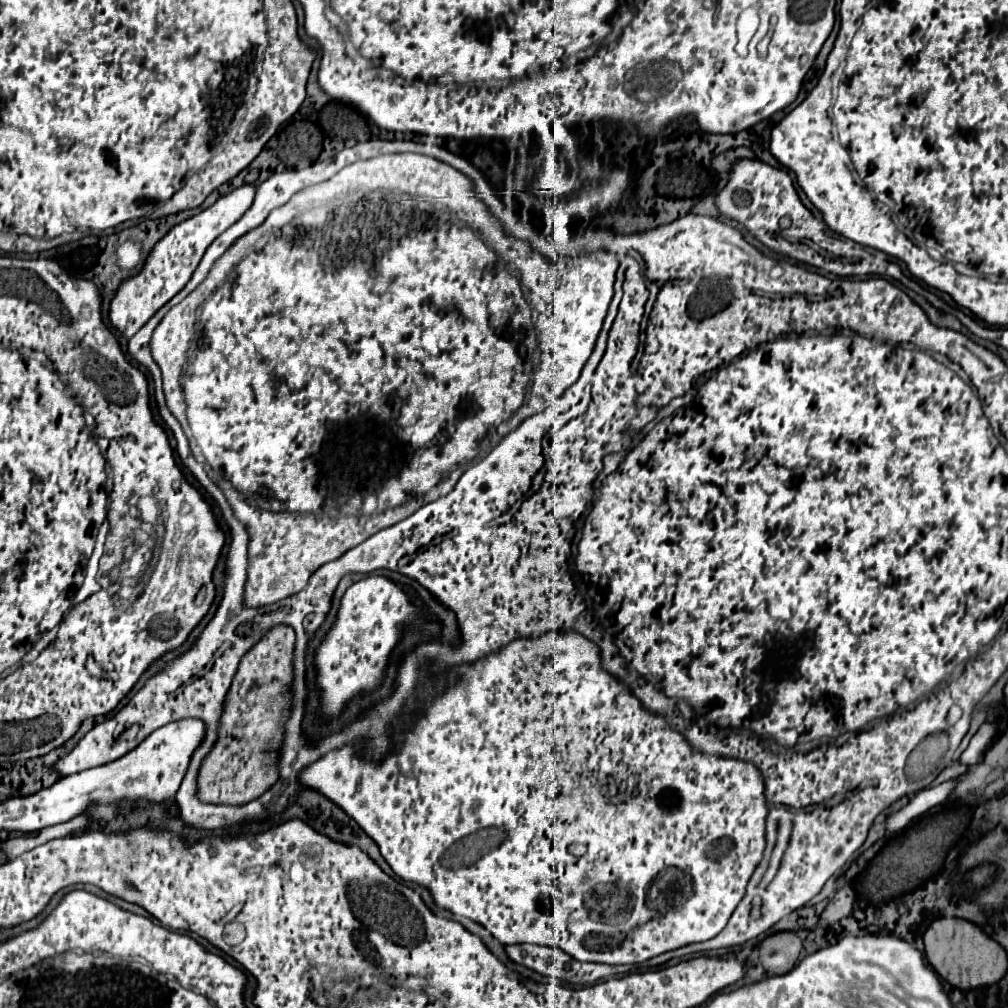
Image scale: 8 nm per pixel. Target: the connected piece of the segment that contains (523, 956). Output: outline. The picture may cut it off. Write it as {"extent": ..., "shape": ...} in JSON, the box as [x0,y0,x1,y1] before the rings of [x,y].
{"extent":[506,944,630,984],"shape":[[[534,944],[506,946],[506,954],[516,964],[522,964],[538,974],[550,976],[554,980],[570,982],[570,984],[594,984],[600,980],[608,980],[616,974],[630,972],[630,966],[578,962],[558,948],[548,948],[538,944],[536,946]]]}

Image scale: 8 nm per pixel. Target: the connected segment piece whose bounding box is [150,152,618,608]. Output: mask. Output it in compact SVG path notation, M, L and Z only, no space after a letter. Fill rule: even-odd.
M404 152L404 154L384 154L384 156L378 156L378 158L372 158L372 160L366 160L366 162L356 162L356 164L350 164L350 166L346 166L346 168L344 168L344 170L340 170L340 172L338 172L338 174L336 174L336 178L334 178L334 180L336 180L336 186L330 186L330 184L318 184L318 186L312 186L312 188L310 188L310 190L306 190L306 192L300 192L300 194L296 194L296 196L294 196L294 198L292 198L292 200L290 200L290 202L288 202L288 204L284 204L284 206L280 206L280 208L276 208L276 210L272 210L272 212L270 212L270 216L268 216L268 218L266 218L266 220L264 220L264 224L260 224L260 226L258 226L258 228L254 228L254 230L250 230L250 232L248 232L248 234L246 234L246 236L240 236L240 238L238 238L238 240L236 240L236 242L234 242L234 244L232 244L232 246L230 246L230 248L228 248L228 252L226 252L226 254L224 254L224 256L222 256L222 258L220 258L220 260L216 260L216 264L214 264L214 266L212 266L212 270L210 270L210 274L208 274L208 276L206 276L206 280L204 280L204 282L202 282L202 284L200 284L200 286L198 286L198 288L196 288L196 290L194 290L194 292L190 292L190 294L188 294L188 296L186 296L186 298L184 298L184 300L182 300L182 302L180 302L180 304L176 304L176 306L174 306L174 308L170 308L170 310L168 310L168 314L166 314L166 316L164 316L164 318L162 318L162 322L160 322L160 324L158 324L158 326L156 326L156 330L154 330L154 334L152 334L152 340L150 340L150 352L152 352L152 358L154 358L154 362L156 362L156 364L158 364L158 366L160 366L160 370L162 370L162 384L164 384L164 394L166 394L166 404L168 404L168 408L170 408L170 412L172 412L172 414L174 414L174 416L176 416L176 420L178 420L178 422L180 422L180 426L182 426L182 430L184 430L184 434L186 434L186 437L187 437L187 439L188 439L188 441L189 441L189 446L190 446L190 449L191 449L191 452L192 452L192 455L193 455L193 456L194 456L194 457L195 457L195 459L197 459L197 460L201 460L201 461L202 461L202 462L204 462L204 463L206 463L206 460L208 460L208 464L210 464L210 468L212 468L212 470L218 470L218 468L220 468L220 470L219 470L219 471L220 471L220 473L221 473L221 475L222 475L222 474L223 474L223 475L222 475L222 477L223 477L223 478L224 478L224 479L222 479L222 480L220 480L220 481L218 481L218 482L216 482L216 484L218 484L218 486L220 486L220 488L222 488L222 492L224 492L224 496L226 496L226 500L228 500L228 504L230 504L230 506L232 506L232 510L234 510L234 516L236 516L236 518L238 518L238 520L240 520L240 522L242 522L242 524L244 524L244 526L246 526L246 532L248 532L248 536L250 536L250 544L248 544L248 578L246 578L246 584L244 584L244 606L246 606L246 608L262 608L262 606L268 606L268 604L274 604L274 602L278 602L278 600L284 600L284 598L288 598L288 596L292 596L292 594L296 594L296 592L300 592L300 590L302 590L302 588L304 588L304 586L306 586L306 582L308 582L308 578L310 578L310 576L312 576L312 574L314 574L314 572L316 572L316 570L318 570L318 568L320 568L320 566L322 566L322 564L326 564L326 562L330 562L330 560L336 560L336 558L340 558L340 556L342 556L342 554L344 554L344 552L346 552L346 550L350 550L350 548L354 548L354 546L358 546L358 544L360 544L360 542L364 542L364 540L366 540L366 538L370 538L370 536L372 536L372 534L376 534L376 532L378 532L378 530L382 530L382 528L388 528L388 526L394 526L394 524L398 524L398 522L402 522L402 520L404 520L404 518L408 518L408 516L412 516L412 514L414 514L414 512L416 512L416 510L420 510L420 508L422 508L422 506L424 506L424 504L428 504L428 502L434 502L434 500L438 500L438 498L442 498L442 496L444 496L444 494L448 494L448 492L450 492L450 490L452 490L452 488L454 488L454 486L455 486L455 484L456 484L456 483L457 483L457 481L458 481L458 480L459 480L459 478L460 478L460 476L461 476L461 475L462 475L462 474L463 474L463 472L464 472L464 470L463 470L463 469L467 469L467 468L468 468L468 467L469 467L469 466L470 466L470 464L467 464L467 465L466 465L466 466L463 466L463 467L460 467L460 468L458 468L458 466L460 466L460 464L466 464L466 462L472 462L472 460L476 460L476 458L478 458L478 456L480 456L480 454L482 454L482 452L484 452L484 450L486 450L486 448L488 448L488 444L490 444L490 440L494 440L494 446L495 446L495 445L496 445L496 444L497 444L497 443L499 443L499 441L501 441L501 440L502 440L502 439L503 439L503 438L504 438L504 437L505 437L505 436L506 436L506 435L507 435L507 434L509 434L509 433L510 433L510 432L511 432L511 431L512 431L512 430L514 430L514 429L516 429L516 428L517 428L517 427L518 427L518 426L519 426L519 425L520 425L520 423L521 423L521 422L523 422L523 421L524 421L524 420L525 420L525 419L526 419L526 418L527 418L527 417L529 417L529 416L532 416L532 415L534 415L534 414L536 414L536 413L538 413L538 412L541 412L541 411L542 411L542 410L544 410L544 409L546 409L546 408L547 408L547 407L548 407L548 406L550 406L550 404L551 404L551 403L552 403L552 402L554 402L554 400L556 400L556 398L560 398L560 396L562 396L562 394L564 394L564 390L566 390L566 388L570 388L570 386L572 386L572 384L574 384L574 382L576 382L576 380L578 380L578 378L580 378L580 372L582 372L582 368L584 368L584 364L586 364L586 360L588 360L588 356L590 356L590 354L592 354L592 348L594 348L594 344L596 344L596 338L598 338L598 332L600 332L600 328L602 328L602 322L604 322L604 316L606 316L606 310L608 310L608 304L610 304L610 300L612 300L612 294L614 294L614 280L616 280L616 270L618 270L618 256L616 256L616 254L614 254L614 252L604 252L604 250L596 250L596 252L582 252L582 254L578 254L578 256L566 256L566 258L562 258L562 268L560 268L560 270L558 270L558 268L556 268L556 264L554 264L554 260L548 260L548 256L544 256L544 254L542 254L542 252L534 252L534 248L532 248L532 244L528 244L528 242L524 242L524 240L520 240L520 238L514 238L514 236L510 236L510 234L508 234L508 232L506 232L506 230L504 230L504 226L502 226L502 224L500 224L500 218L494 218L494 216L492 216L492 214L490 214L490 212L488 212L488 208L486 208L486 204L484 204L484 202L482 202L482 200L480 200L480 198L478 198L478 196L476 196L476 188L472 188L472 180L468 180L468 176L464 176L464 174L462 174L462 172L456 172L456 168L452 168L452 166L448 166L448 164L444 164L444 162L440 162L440 160L436 160L436 158L432 158L432 156L424 156L424 154L414 154L414 152ZM356 188L368 188L368 190L376 190L376 188L388 188L388 190L398 190L398 192L388 192L388 190L376 190L376 192L362 192L362 190L356 190ZM418 196L422 196L422 198L432 198L432 200L434 200L434 204L442 204L442 206L448 206L448 208L450 208L450 210L454 210L454 212L448 212L448 208L444 208L444 210L438 210L438 208L436 208L436 206L434 206L434 204L428 204L428 200L420 200L420 198L418 198ZM312 206L316 206L316 220L320 220L320 224L326 224L326 228L322 228L322 232L324 232L324 230L326 230L326 232L324 232L324 236L322 236L322 242L324 242L324 240L326 240L326 238L328 238L328 236L330 236L330 242L326 242L326 248L318 248L318 246L316 246L316 238L314 238L314 234L316 234L316 230L318 230L318 228L298 228L298 226L296 226L296 224L294 224L294 216L296 216L296 214L300 214L300 212L304 212L304 210L308 210L308 208L312 208ZM280 226L284 226L284 228L292 228L292 234L290 234L290 236L284 236L284 228L280 228ZM494 250L496 250L496 252L498 252L498 256L500 256L500 258L502 258L502 260L504 260L504 262L506 262L506 266L508 266L508 268L510 268L510 270L514 270L514 272L518 272L518 276L520 276L520 280L516 280L516 276L514 276L514 274L512 274L512 272L508 272L508 268L504 268L504 262L502 262L502 260L500 260L500 258L498 258L498 256L496 256L496 252L494 252ZM232 486L234 486L234 488L236 488L236 490L240 490L240 494L242 494L242 496L244 496L244 498L248 498L248 500L250 500L250 502L256 502L256 504L260 504L260 502L268 502L268 504L270 504L270 506L272 506L272 510L276 510L276 512L264 512L264 510L256 510L256 508L252 508L252 506L250 506L250 504L248 504L248 502L246 502L246 500L244 500L244 498L242 498L242 496L240 496L240 494L238 494L238 492L236 492L236 490L234 490L234 488L232 488ZM324 508L326 508L326 510L328 510L328 514L330 514L330 516L340 516L340 514L344 514L344 516L340 516L340 518L322 518L322 517L320 517L320 518L318 518L318 517L317 517L317 516L312 516L312 514L320 514L320 512L324 512Z

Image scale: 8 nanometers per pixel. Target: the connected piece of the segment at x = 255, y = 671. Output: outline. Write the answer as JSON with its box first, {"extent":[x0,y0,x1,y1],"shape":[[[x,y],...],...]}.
{"extent":[196,624,294,806],"shape":[[[280,624],[268,630],[260,642],[242,656],[232,688],[224,700],[218,740],[198,770],[196,798],[200,802],[240,806],[258,798],[278,780],[274,752],[282,742],[282,728],[292,704],[292,650],[294,630],[288,624]]]}

